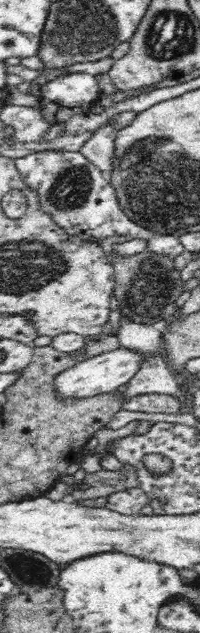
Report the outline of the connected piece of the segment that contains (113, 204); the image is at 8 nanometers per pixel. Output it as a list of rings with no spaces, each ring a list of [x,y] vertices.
[[[41,151],[25,155],[17,160],[17,169],[21,178],[31,188],[37,190],[42,208],[52,215],[59,227],[69,236],[80,240],[103,242],[108,237],[128,236],[132,239],[145,240],[148,248],[155,254],[165,254],[177,258],[184,253],[180,238],[163,236],[138,226],[122,210],[117,192],[111,181],[93,163],[89,162],[81,151]]]

